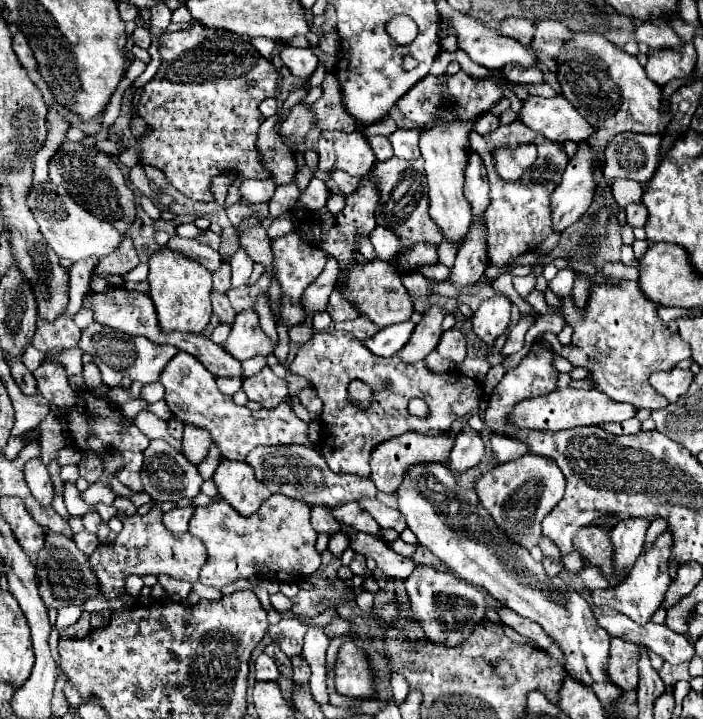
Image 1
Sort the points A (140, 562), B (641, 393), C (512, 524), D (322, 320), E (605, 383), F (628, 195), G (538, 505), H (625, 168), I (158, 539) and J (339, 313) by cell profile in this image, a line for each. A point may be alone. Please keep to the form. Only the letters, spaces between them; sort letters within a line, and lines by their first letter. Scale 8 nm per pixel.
A I
B E
C G
D
F
H
J

